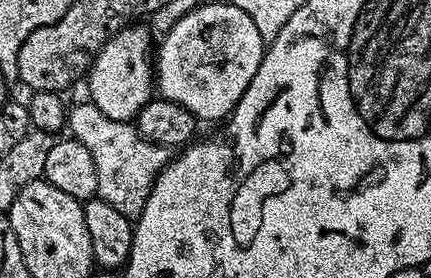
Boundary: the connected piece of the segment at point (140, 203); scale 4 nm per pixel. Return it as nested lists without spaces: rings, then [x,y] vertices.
[[[89,100],[67,111],[67,129],[75,141],[88,148],[96,163],[97,197],[126,217],[136,218],[141,214],[155,179],[172,157],[171,149],[144,140],[135,125],[112,120]]]

